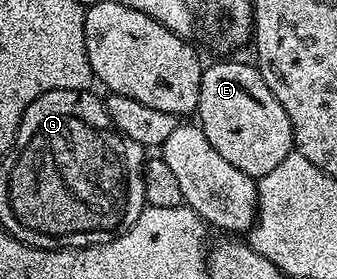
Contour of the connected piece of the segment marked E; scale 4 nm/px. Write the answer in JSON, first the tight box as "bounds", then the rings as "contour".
{"bounds":[196,60,294,178],"contour":[[[220,60],[207,65],[202,74],[196,112],[210,146],[214,146],[230,166],[238,166],[247,176],[259,178],[270,174],[282,158],[294,151],[290,118],[286,110],[282,110],[282,102],[278,102],[270,86],[266,86],[255,63]]]}

